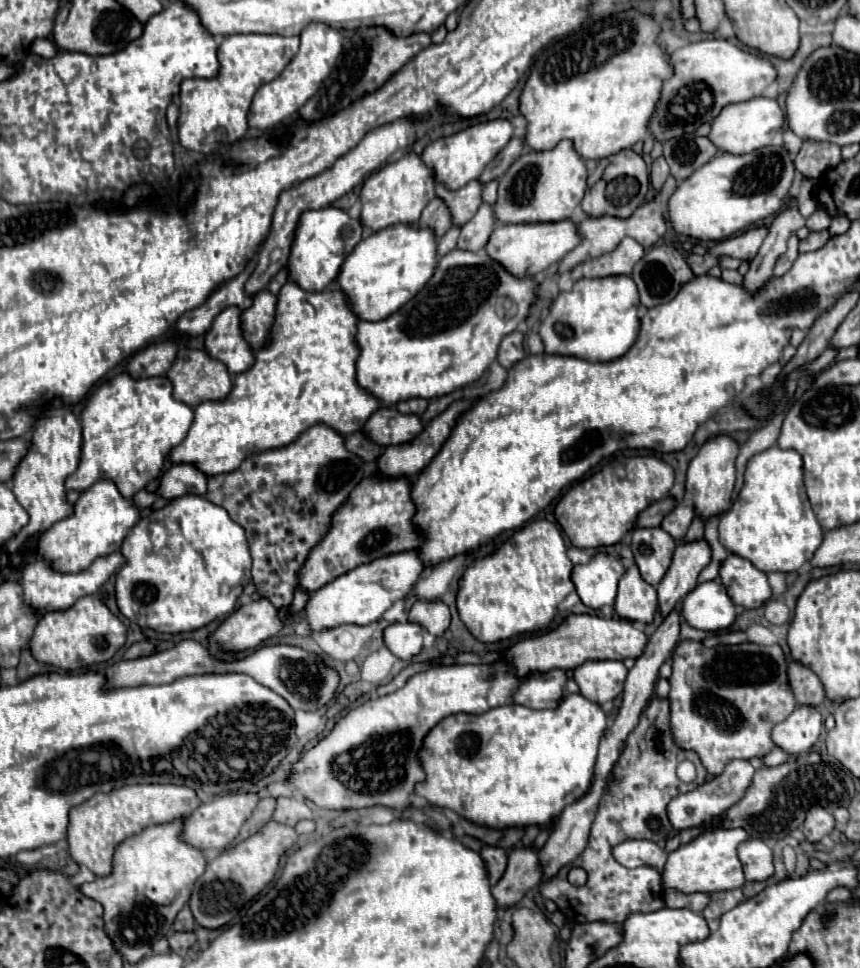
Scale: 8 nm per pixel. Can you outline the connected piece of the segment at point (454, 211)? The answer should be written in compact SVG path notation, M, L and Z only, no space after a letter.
M470 181L456 191L448 191L444 185L436 185L436 197L442 197L446 205L450 205L450 215L454 217L454 227L462 227L480 207L482 185L478 181Z

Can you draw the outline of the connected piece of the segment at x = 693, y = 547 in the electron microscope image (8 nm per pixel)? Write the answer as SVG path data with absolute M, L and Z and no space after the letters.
M706 541L678 545L672 557L672 565L664 579L658 583L658 613L666 617L674 605L684 599L698 585L698 573L710 563L710 547Z

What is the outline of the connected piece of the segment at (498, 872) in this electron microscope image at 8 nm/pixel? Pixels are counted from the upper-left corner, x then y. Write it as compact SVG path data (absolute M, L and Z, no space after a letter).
M482 847L480 855L486 863L490 885L496 885L496 881L502 877L502 873L506 869L506 851L500 847Z

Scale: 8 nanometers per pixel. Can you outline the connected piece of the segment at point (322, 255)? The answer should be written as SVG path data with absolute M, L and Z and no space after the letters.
M324 207L318 211L306 211L300 215L294 243L288 259L288 275L292 281L298 281L306 291L322 291L326 289L338 275L342 261L362 239L364 227L358 219L348 217L346 211L336 207Z

